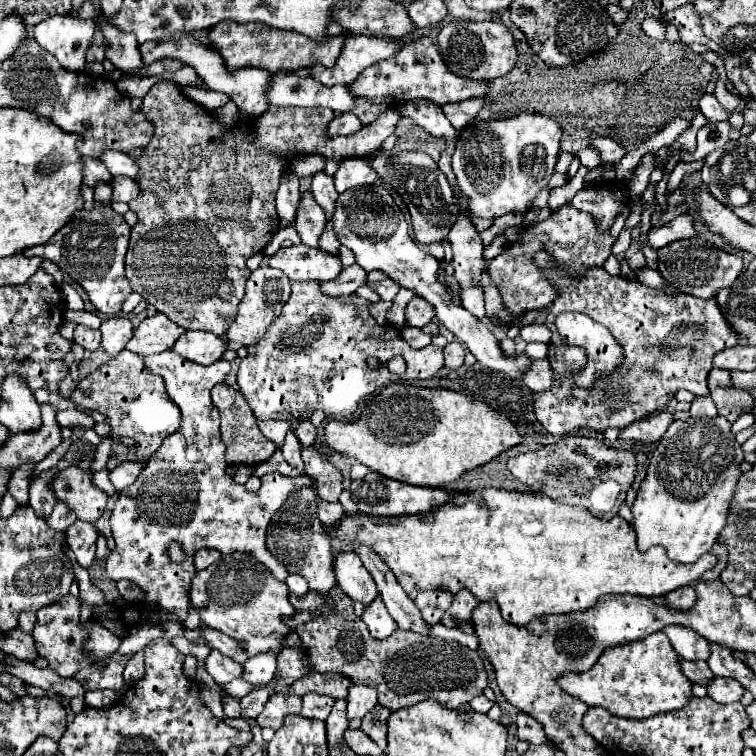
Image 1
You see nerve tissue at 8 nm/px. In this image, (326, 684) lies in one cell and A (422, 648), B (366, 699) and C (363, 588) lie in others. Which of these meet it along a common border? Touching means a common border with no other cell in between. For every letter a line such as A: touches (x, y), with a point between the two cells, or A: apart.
A: touches (338, 673)
B: touches (348, 691)
C: apart

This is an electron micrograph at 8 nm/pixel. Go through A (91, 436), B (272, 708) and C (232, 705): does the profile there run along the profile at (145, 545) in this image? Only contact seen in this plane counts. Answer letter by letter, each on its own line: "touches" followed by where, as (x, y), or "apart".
A: apart
B: apart
C: apart

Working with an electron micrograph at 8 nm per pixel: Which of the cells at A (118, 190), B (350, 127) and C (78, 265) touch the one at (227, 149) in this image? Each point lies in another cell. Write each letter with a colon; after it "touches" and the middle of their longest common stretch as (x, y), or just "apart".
A: touches (136, 187)
B: touches (340, 135)
C: touches (124, 262)

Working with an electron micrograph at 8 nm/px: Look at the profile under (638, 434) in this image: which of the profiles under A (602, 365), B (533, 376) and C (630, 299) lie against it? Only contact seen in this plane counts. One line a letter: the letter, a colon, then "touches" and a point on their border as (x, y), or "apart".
A: apart
B: apart
C: touches (642, 419)

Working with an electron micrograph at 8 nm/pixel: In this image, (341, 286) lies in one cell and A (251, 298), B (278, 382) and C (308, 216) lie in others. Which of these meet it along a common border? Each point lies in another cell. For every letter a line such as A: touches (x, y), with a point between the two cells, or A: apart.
A: apart
B: touches (323, 293)
C: apart

